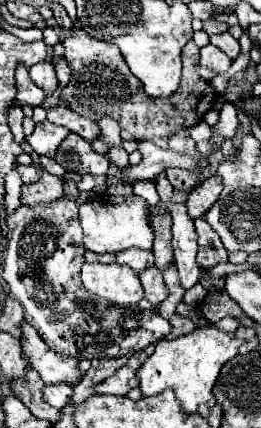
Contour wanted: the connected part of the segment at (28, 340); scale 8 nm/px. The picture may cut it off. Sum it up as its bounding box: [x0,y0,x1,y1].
[23,322,83,386]

